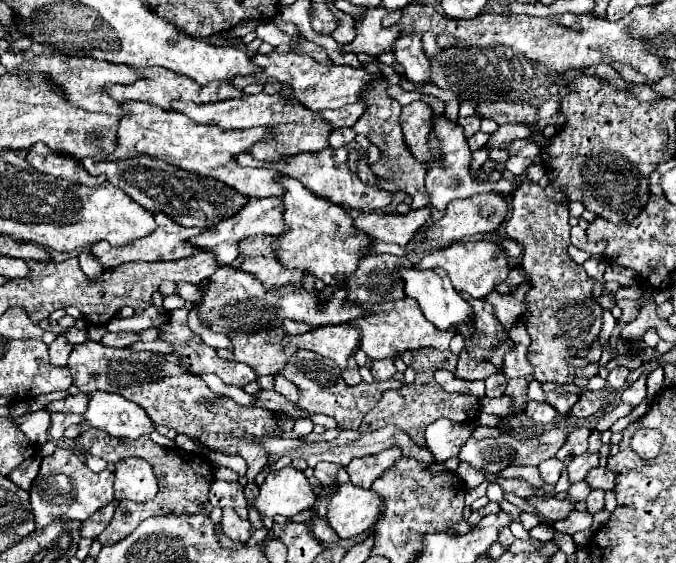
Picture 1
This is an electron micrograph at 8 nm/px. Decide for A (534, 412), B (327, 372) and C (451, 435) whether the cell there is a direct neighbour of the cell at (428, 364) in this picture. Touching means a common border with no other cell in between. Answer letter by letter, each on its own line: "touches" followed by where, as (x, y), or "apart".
A: apart
B: touches (371, 410)
C: touches (444, 418)

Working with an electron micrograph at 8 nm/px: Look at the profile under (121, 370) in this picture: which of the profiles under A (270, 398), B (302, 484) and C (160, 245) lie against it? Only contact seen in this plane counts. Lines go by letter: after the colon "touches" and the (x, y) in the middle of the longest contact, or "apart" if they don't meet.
A: touches (265, 409)
B: touches (254, 502)
C: apart

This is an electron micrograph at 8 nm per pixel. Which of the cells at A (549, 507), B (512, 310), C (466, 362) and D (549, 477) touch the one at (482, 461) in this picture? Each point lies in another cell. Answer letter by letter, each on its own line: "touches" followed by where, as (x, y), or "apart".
A: apart
B: apart
C: apart
D: touches (546, 459)

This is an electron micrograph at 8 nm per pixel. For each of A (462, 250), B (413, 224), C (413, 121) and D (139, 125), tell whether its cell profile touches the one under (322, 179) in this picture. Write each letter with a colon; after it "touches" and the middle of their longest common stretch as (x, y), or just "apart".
A: apart
B: touches (368, 211)
C: apart
D: touches (279, 170)

